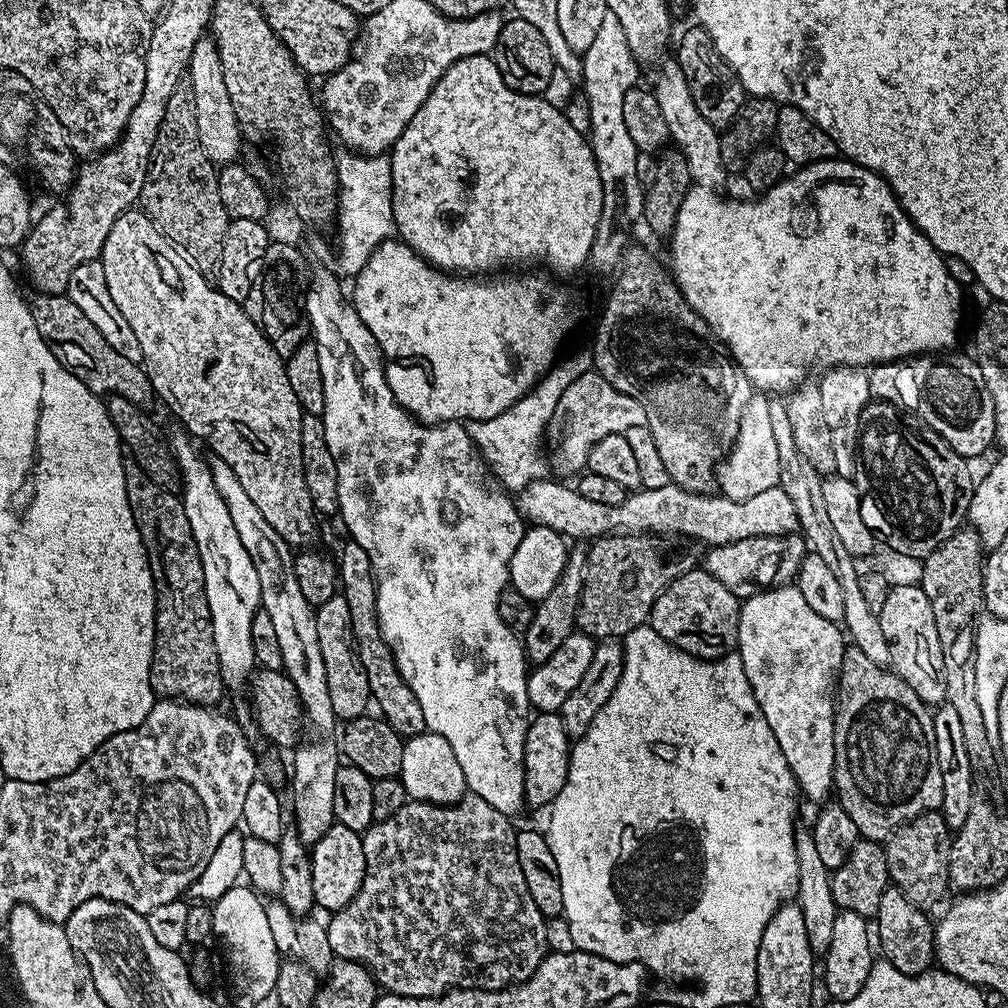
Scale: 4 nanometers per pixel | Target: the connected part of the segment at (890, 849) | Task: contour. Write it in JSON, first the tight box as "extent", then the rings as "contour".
{"extent":[885,809,952,907],"contour":[[[932,809],[900,825],[885,841],[889,881],[908,901],[920,907],[938,899],[949,889],[949,851],[952,848],[952,830],[942,812]]]}

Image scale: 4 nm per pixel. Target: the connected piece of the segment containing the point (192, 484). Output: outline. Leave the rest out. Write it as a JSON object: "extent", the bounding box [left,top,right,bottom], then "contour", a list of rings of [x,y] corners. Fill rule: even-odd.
{"extent":[170,435,261,689],"contour":[[[179,435],[171,437],[170,447],[176,458],[179,483],[184,483],[182,499],[186,522],[190,522],[190,530],[202,558],[206,602],[210,606],[214,650],[218,650],[220,673],[225,689],[240,688],[243,684],[245,687],[257,667],[254,642],[250,638],[250,622],[254,622],[254,614],[261,611],[258,570],[254,570],[254,562],[250,562],[250,554],[246,554],[246,546],[242,546],[242,538],[238,538],[238,530],[234,528],[230,510],[226,508],[222,494],[218,494],[214,486],[209,461],[204,461],[196,453],[197,445],[187,435]]]}

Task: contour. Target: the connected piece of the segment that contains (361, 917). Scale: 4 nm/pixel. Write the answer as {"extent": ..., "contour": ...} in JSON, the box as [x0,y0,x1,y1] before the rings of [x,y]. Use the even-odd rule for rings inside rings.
{"extent":[326,794,548,996],"contour":[[[465,794],[457,804],[427,804],[421,800],[412,800],[404,804],[402,810],[398,810],[398,814],[393,814],[391,818],[375,821],[362,836],[366,854],[366,874],[362,878],[362,886],[356,897],[343,910],[331,913],[326,924],[330,949],[333,950],[334,956],[365,964],[376,979],[377,985],[385,993],[394,996],[441,996],[446,991],[462,987],[499,990],[530,979],[546,955],[548,943],[545,916],[530,898],[526,878],[523,877],[522,868],[519,866],[516,849],[517,829],[512,828],[512,823],[506,814],[494,810],[490,802],[482,802],[482,798],[471,794]]]}

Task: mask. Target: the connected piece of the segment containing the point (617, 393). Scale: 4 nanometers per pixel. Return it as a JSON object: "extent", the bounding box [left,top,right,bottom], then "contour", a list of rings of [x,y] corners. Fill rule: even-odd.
{"extent":[546,370,646,477],"contour":[[[595,370],[583,372],[574,382],[570,382],[570,386],[566,386],[562,398],[558,398],[558,406],[554,406],[554,414],[548,423],[546,444],[547,447],[548,444],[552,447],[552,456],[550,452],[551,471],[553,473],[561,472],[564,476],[573,475],[572,477],[583,473],[588,466],[590,450],[594,450],[594,446],[598,442],[602,442],[602,438],[606,438],[610,434],[622,434],[626,430],[630,430],[630,426],[642,426],[643,424],[646,424],[646,410],[642,410],[641,404],[634,402],[634,398],[630,398],[630,394],[622,394],[622,390],[614,390],[614,386],[610,386],[610,382],[606,382],[606,378],[602,378],[600,373]]]}

